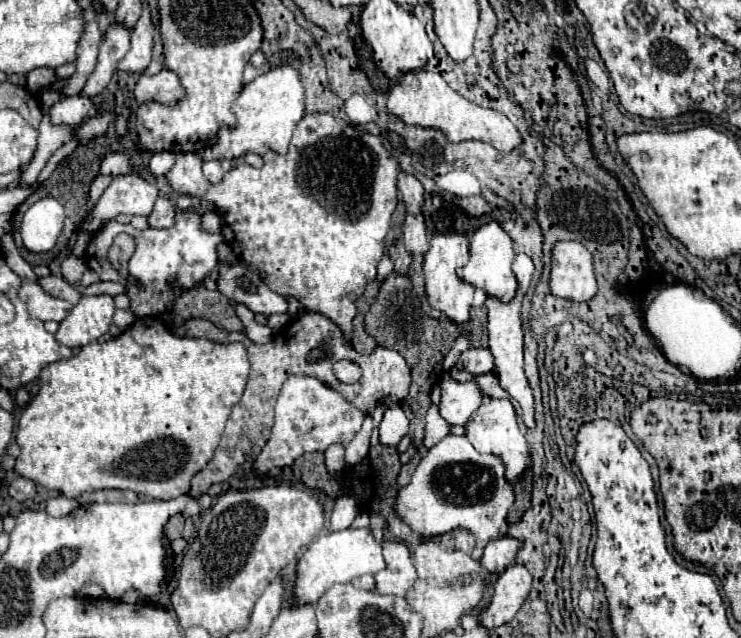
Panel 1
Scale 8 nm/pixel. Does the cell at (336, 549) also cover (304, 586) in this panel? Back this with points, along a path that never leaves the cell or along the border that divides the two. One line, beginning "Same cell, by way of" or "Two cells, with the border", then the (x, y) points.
Same cell, by way of (317, 566)

